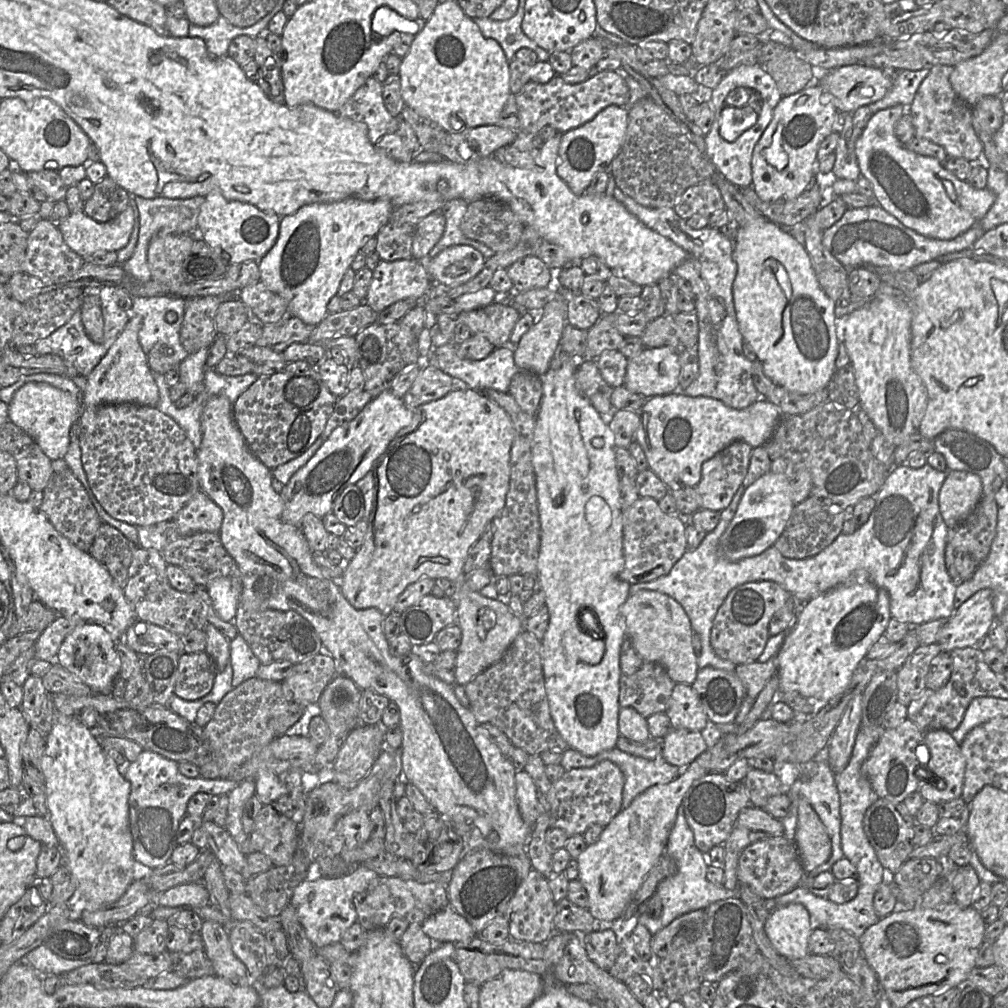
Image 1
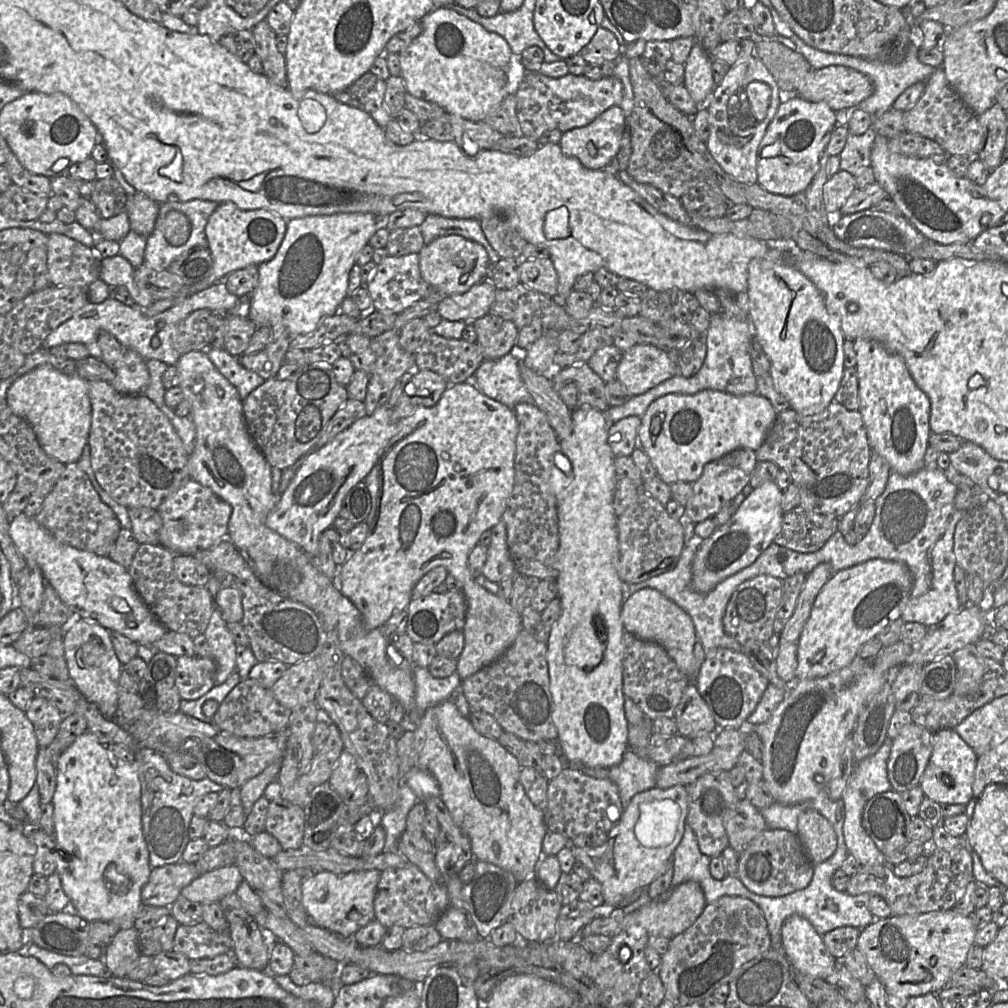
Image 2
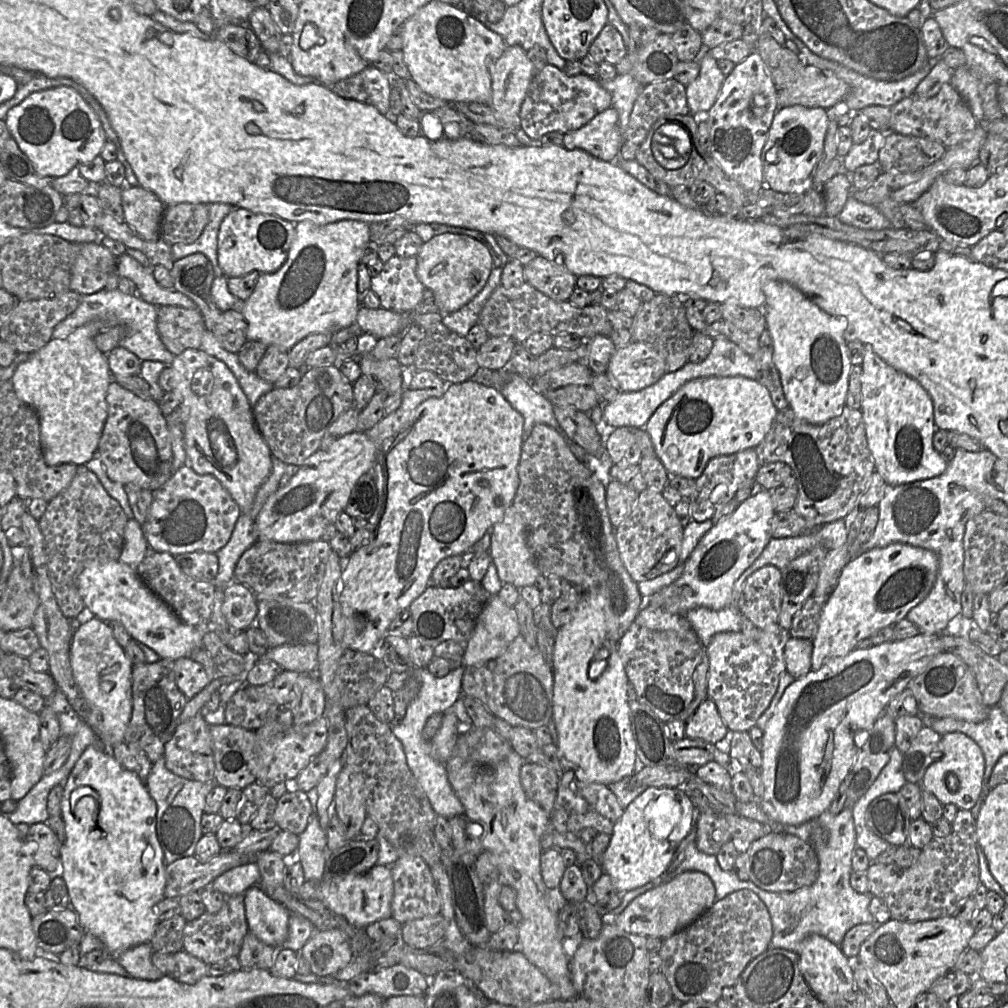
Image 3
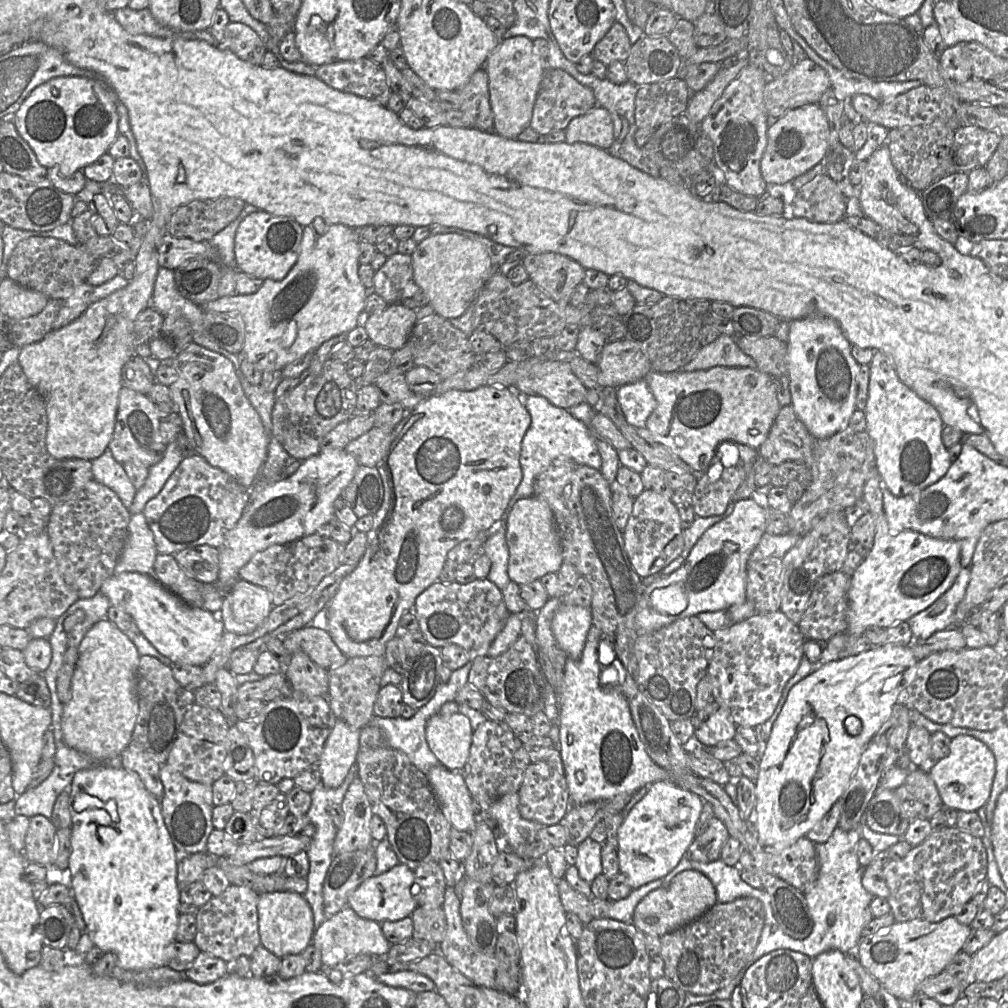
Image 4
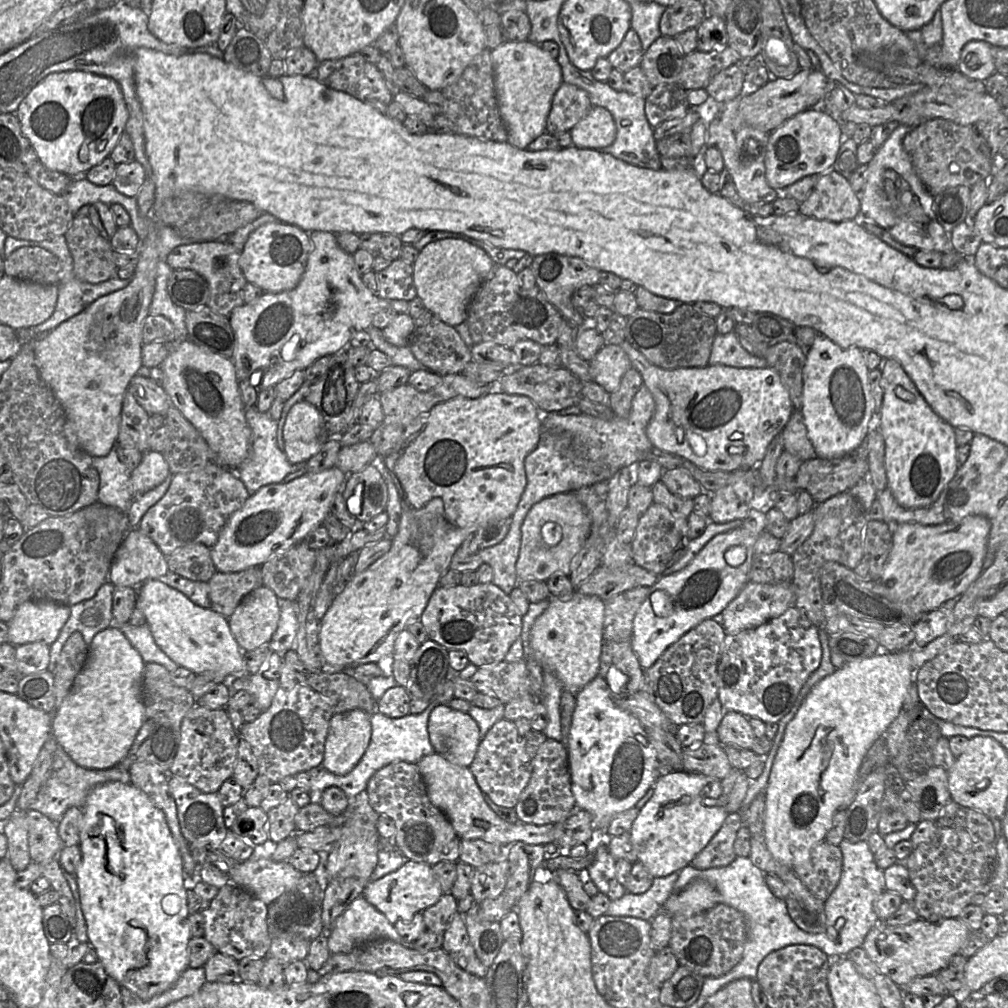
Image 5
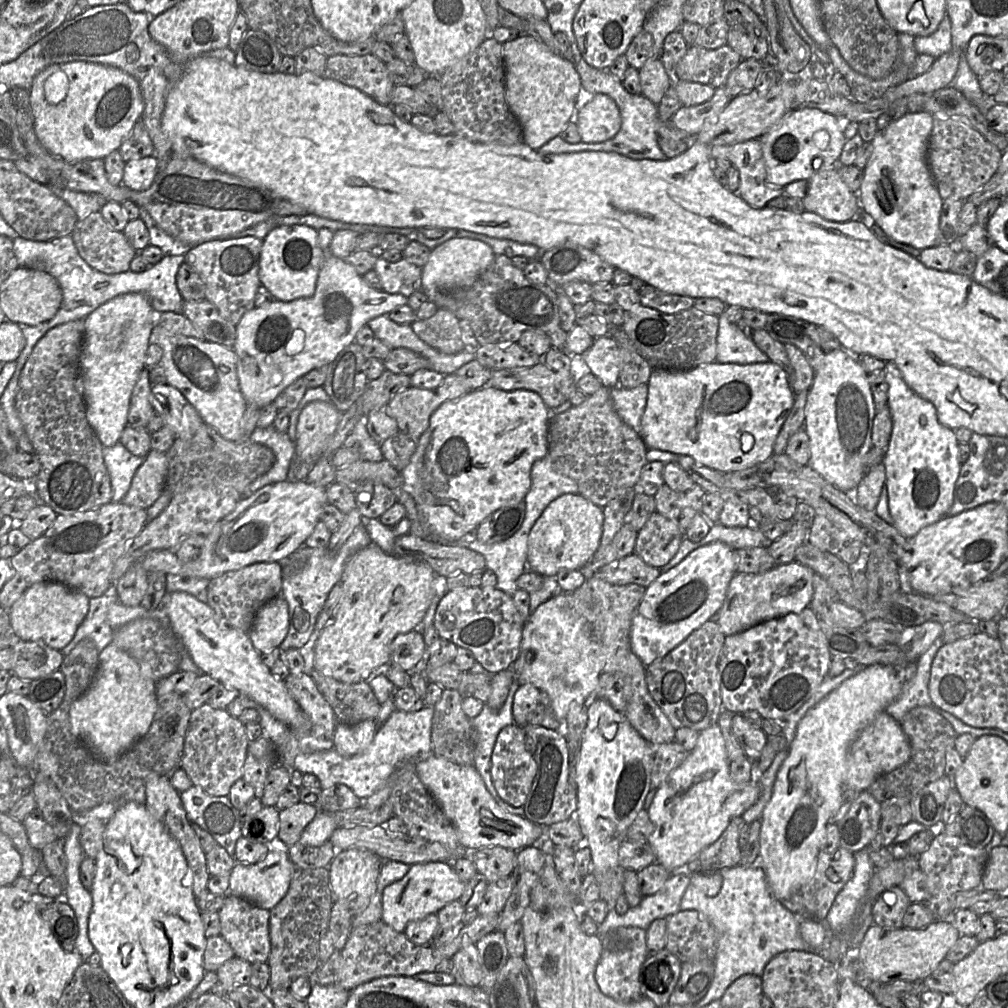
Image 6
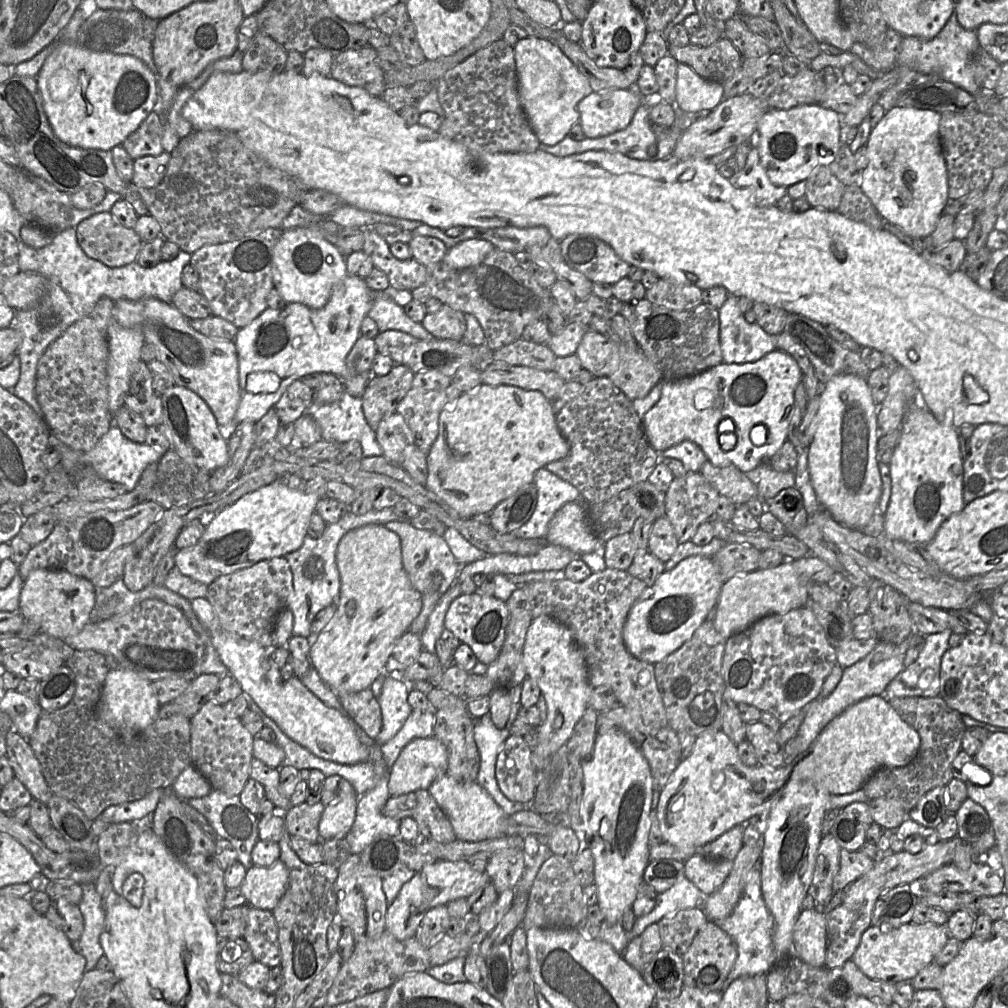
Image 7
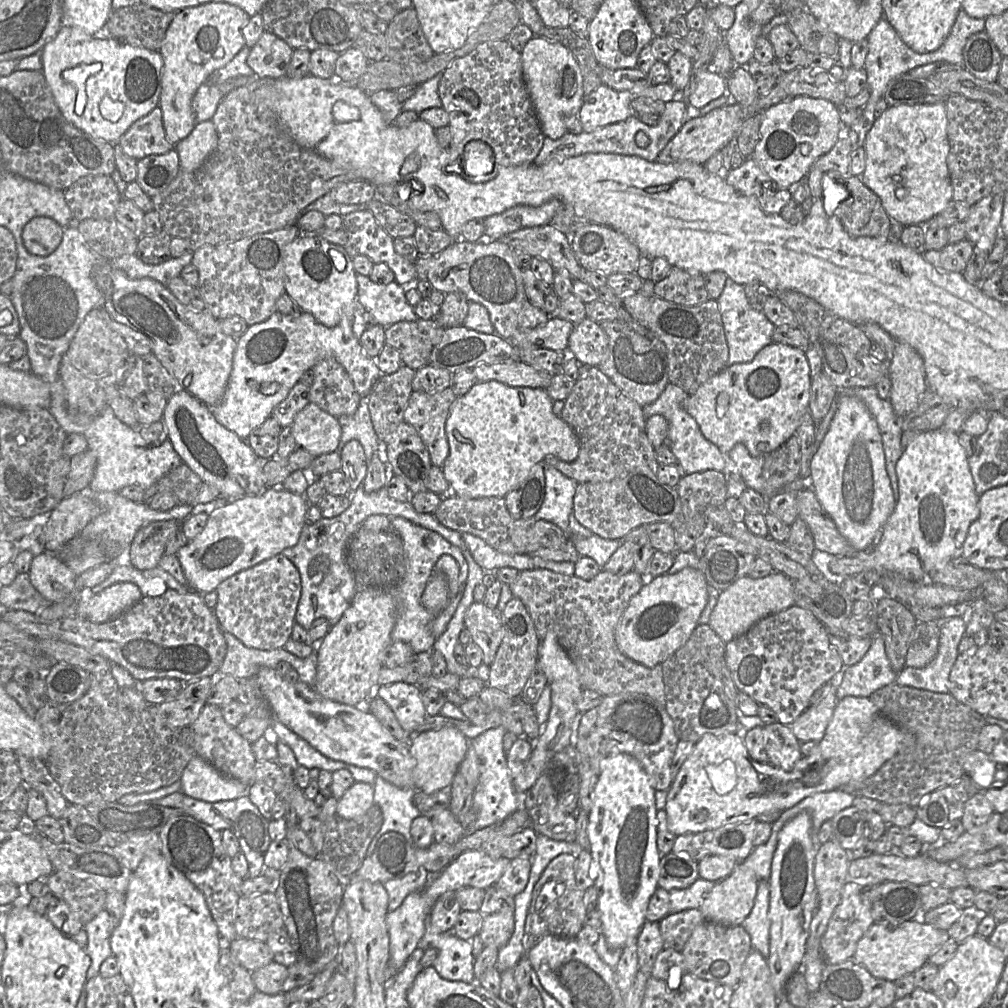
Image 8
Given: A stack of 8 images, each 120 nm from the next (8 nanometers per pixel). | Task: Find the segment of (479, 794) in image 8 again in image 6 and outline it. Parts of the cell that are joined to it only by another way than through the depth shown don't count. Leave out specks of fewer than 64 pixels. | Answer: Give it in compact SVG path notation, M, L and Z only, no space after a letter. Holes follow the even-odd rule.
M514 673L514 680L511 684L509 694L501 709L495 711L485 703L481 712L471 719L471 724L474 729L473 766L480 774L495 802L507 812L523 816L523 807L513 807L498 795L492 783L490 773L491 755L497 736L504 727L514 723L512 714L513 699L520 686L521 684Z

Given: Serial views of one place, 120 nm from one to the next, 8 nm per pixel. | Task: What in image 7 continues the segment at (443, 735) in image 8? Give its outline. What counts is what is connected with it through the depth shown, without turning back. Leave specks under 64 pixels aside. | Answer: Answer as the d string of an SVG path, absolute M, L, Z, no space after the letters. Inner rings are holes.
M434 736L417 738L408 743L390 769L390 796L399 796L419 789L428 790L438 778L446 775L448 752Z

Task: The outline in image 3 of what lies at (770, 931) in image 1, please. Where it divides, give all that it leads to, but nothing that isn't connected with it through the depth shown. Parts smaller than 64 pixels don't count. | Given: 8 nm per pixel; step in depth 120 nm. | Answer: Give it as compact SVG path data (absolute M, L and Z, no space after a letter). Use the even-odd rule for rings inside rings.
M810 934L803 939L799 956L800 972L812 993L823 1004L834 1004L854 991L854 964L827 938L818 934Z

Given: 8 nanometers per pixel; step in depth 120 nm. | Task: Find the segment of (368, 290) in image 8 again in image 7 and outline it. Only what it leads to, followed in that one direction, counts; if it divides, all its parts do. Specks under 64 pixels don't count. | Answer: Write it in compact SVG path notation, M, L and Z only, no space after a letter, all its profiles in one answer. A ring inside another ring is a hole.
M386 291L374 293L368 316L376 322L379 332L398 330L418 340L435 338L421 322L412 321L406 315L403 307L398 305Z

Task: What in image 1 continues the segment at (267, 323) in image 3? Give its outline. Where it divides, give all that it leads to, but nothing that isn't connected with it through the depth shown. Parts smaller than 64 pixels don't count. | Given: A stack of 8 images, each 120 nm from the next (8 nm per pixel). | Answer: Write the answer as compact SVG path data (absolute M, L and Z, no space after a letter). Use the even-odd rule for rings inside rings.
M347 198L333 203L308 204L292 215L281 217L275 244L258 261L260 281L268 290L285 299L292 316L299 318L305 324L317 326L328 314L327 304L337 294L346 270L359 253L363 243L375 237L390 221L394 209L387 199L366 201Z

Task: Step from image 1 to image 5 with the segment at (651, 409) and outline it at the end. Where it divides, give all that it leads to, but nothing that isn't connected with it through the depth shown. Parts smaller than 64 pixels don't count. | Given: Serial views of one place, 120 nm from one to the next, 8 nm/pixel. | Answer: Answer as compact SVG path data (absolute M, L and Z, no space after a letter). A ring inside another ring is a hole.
M624 339L619 345L653 396L654 412L646 426L646 435L651 444L660 450L679 455L703 470L733 472L757 466L764 459L771 441L782 432L791 414L796 411L779 373L773 368L707 365L664 369L650 363L627 340Z

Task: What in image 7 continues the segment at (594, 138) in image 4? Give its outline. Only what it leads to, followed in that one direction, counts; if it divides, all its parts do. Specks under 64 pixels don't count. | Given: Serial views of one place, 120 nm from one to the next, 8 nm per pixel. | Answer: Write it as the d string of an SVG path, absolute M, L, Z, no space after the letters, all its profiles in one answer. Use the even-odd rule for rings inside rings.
M637 86L636 90L627 88L592 91L579 103L579 123L586 138L607 136L626 128L641 104L653 106L659 102L662 102L662 100L657 93L643 96L638 91Z

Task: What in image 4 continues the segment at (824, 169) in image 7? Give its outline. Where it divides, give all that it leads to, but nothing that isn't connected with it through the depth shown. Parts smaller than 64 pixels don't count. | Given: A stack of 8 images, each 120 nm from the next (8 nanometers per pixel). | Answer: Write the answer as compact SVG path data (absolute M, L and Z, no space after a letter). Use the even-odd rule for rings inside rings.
M828 174L797 191L791 214L813 222L835 223L846 216L847 198Z

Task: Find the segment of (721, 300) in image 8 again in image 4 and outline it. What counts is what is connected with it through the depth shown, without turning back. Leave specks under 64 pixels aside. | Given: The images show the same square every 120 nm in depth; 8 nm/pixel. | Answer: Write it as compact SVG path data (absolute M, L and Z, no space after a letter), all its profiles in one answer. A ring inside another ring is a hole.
M720 333L711 343L702 346L693 359L680 370L692 372L716 366L756 369L756 362L736 345L735 337Z

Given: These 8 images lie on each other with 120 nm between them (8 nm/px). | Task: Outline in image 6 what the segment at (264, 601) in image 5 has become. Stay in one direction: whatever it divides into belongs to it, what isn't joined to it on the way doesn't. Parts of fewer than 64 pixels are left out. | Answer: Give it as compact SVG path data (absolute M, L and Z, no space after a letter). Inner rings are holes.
M280 595L258 609L248 636L255 649L262 654L279 647L288 629L288 603Z

